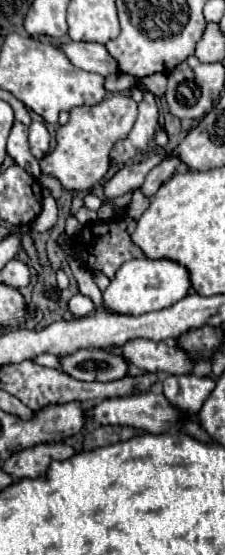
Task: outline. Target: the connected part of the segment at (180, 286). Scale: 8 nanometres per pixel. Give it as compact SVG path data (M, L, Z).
M141 257L141 259L127 261L119 267L115 279L105 289L103 299L105 299L105 307L115 313L143 315L149 311L159 311L175 305L179 299L183 299L189 293L189 289L191 289L189 271L183 265L169 259L149 261L147 257Z

